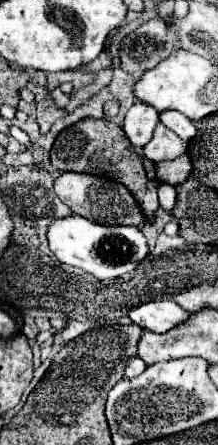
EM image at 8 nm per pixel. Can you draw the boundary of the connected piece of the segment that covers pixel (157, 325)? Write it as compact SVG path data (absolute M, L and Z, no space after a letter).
M160 300L160 302L146 302L142 306L136 306L134 310L130 310L130 318L142 330L164 334L166 330L172 330L178 324L188 322L190 312L186 312L176 302Z

